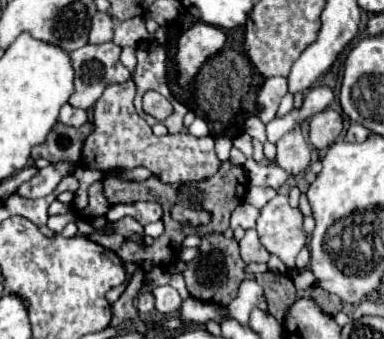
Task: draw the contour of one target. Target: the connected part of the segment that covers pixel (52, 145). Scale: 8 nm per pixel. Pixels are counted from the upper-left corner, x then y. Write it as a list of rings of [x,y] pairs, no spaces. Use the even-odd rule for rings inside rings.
[[[57,123],[51,133],[47,135],[47,141],[37,145],[31,151],[31,157],[37,161],[39,157],[45,157],[47,161],[71,161],[73,165],[77,165],[81,161],[81,149],[83,149],[83,141],[87,139],[87,135],[91,135],[93,123],[85,123],[83,127],[75,129],[75,127],[67,127]]]

